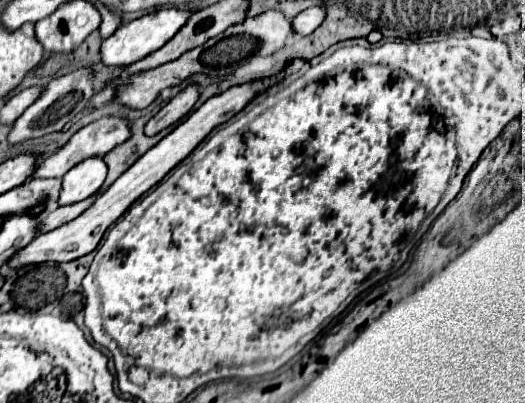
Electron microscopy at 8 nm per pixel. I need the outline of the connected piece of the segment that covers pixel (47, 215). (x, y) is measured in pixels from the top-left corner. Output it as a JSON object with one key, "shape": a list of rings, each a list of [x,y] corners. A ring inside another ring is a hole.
{"shape":[[[94,194],[92,198],[86,198],[84,202],[78,202],[76,206],[60,206],[60,208],[54,208],[54,210],[48,210],[44,214],[40,214],[40,232],[38,234],[44,234],[44,232],[50,232],[70,220],[74,220],[76,216],[80,216],[86,208],[90,208],[94,204],[98,194]]]}

